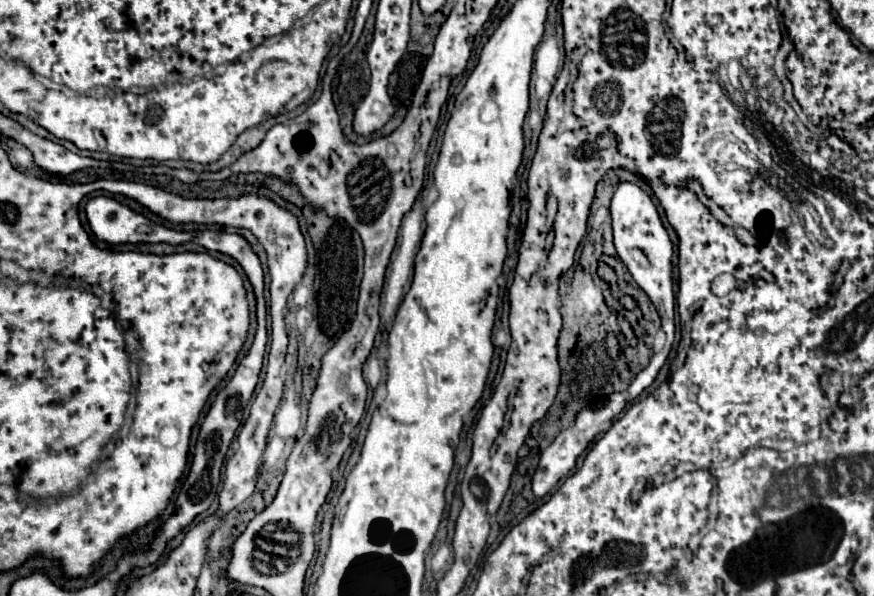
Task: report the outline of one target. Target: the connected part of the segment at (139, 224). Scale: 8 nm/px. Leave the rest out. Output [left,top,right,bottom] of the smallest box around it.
[86,197,196,245]

